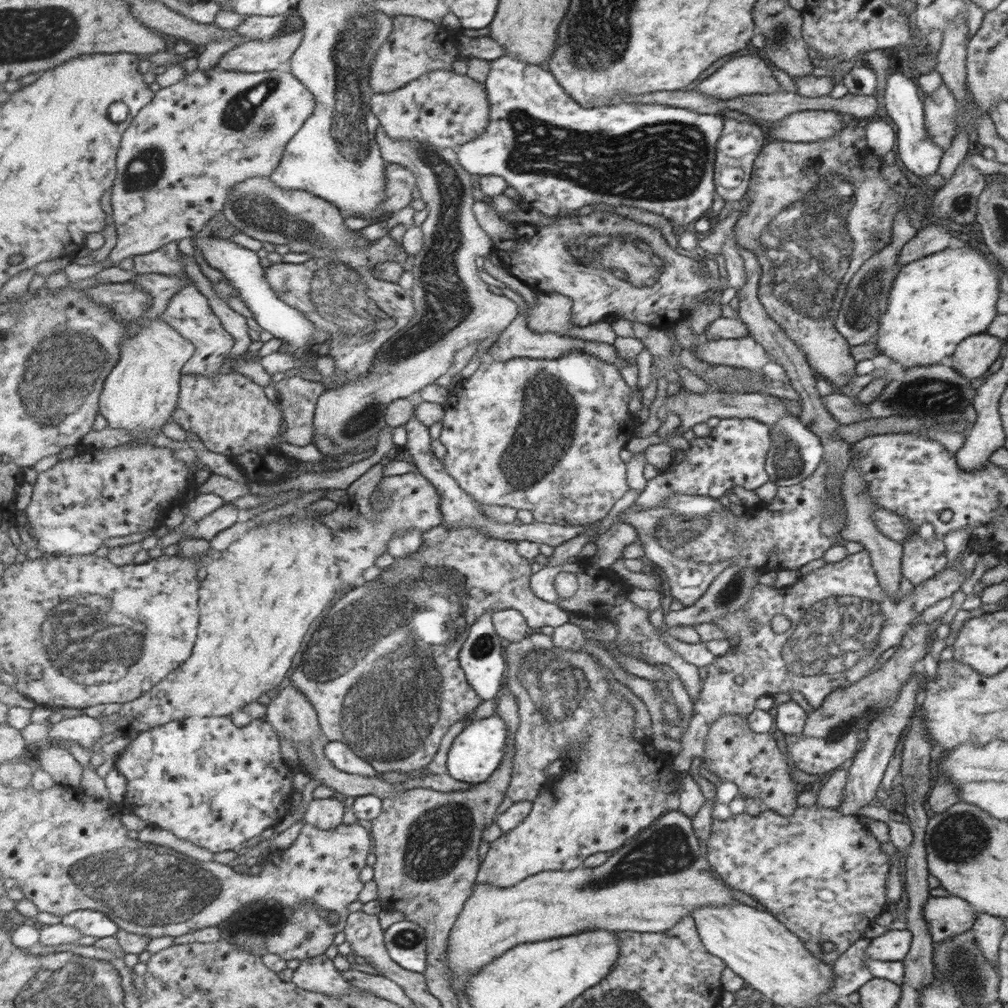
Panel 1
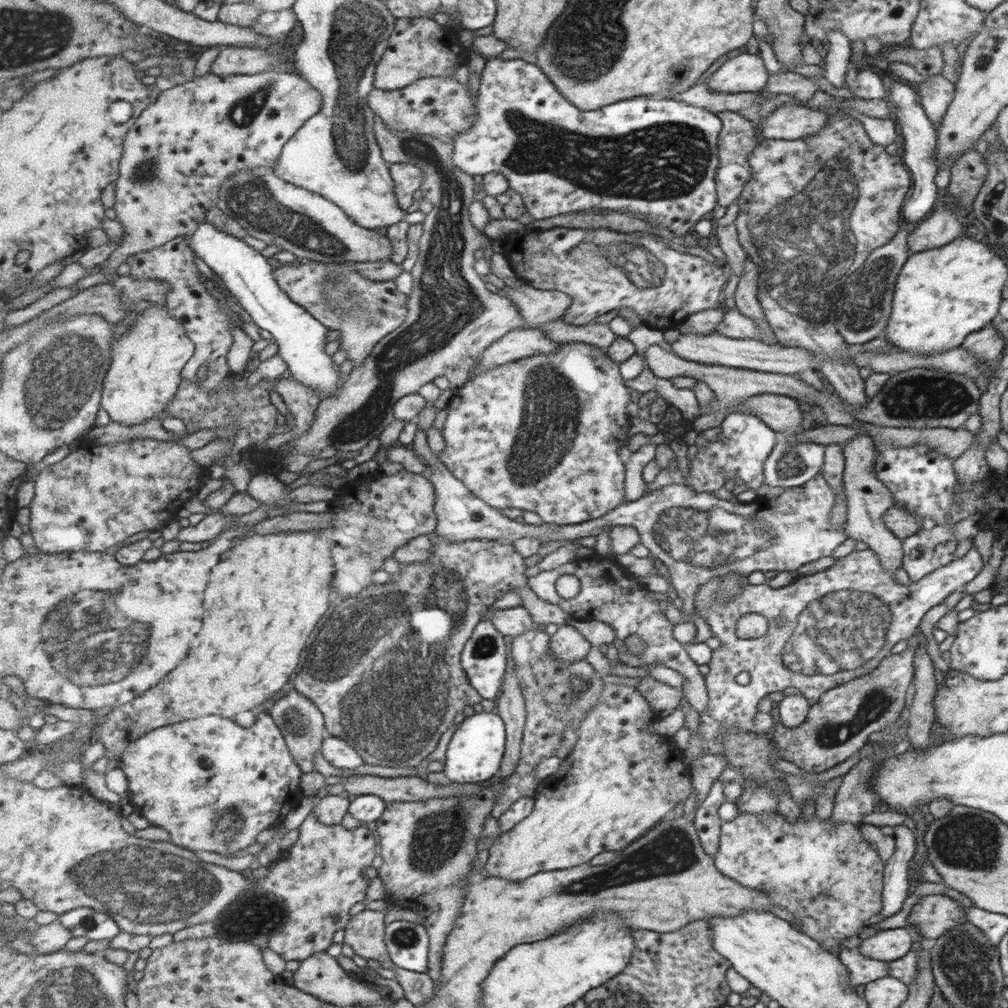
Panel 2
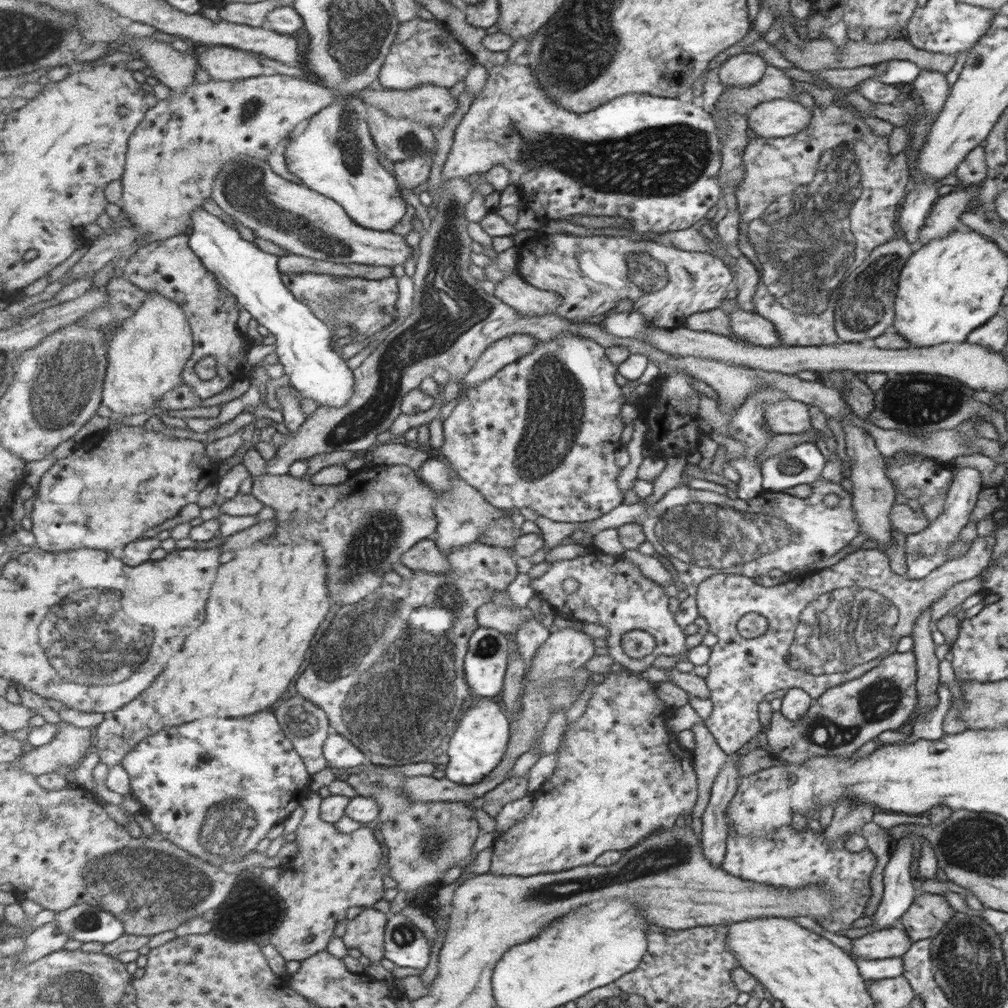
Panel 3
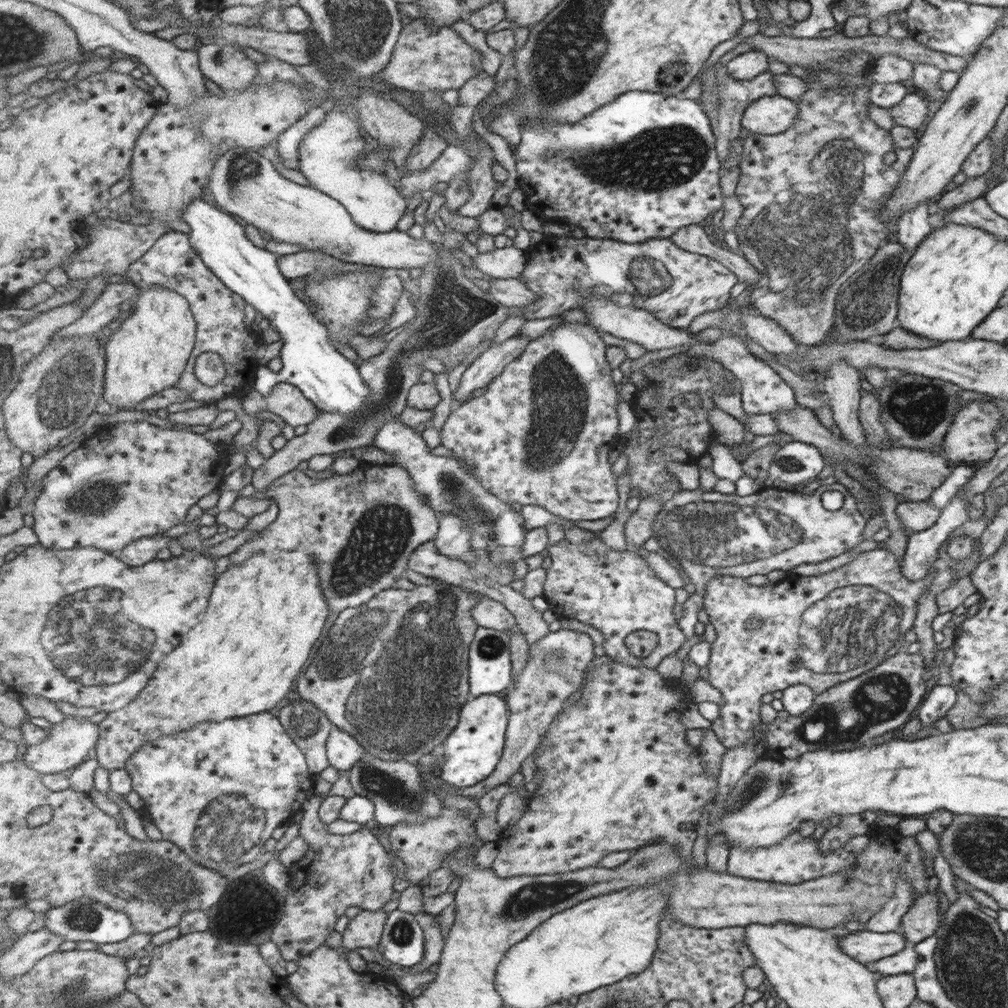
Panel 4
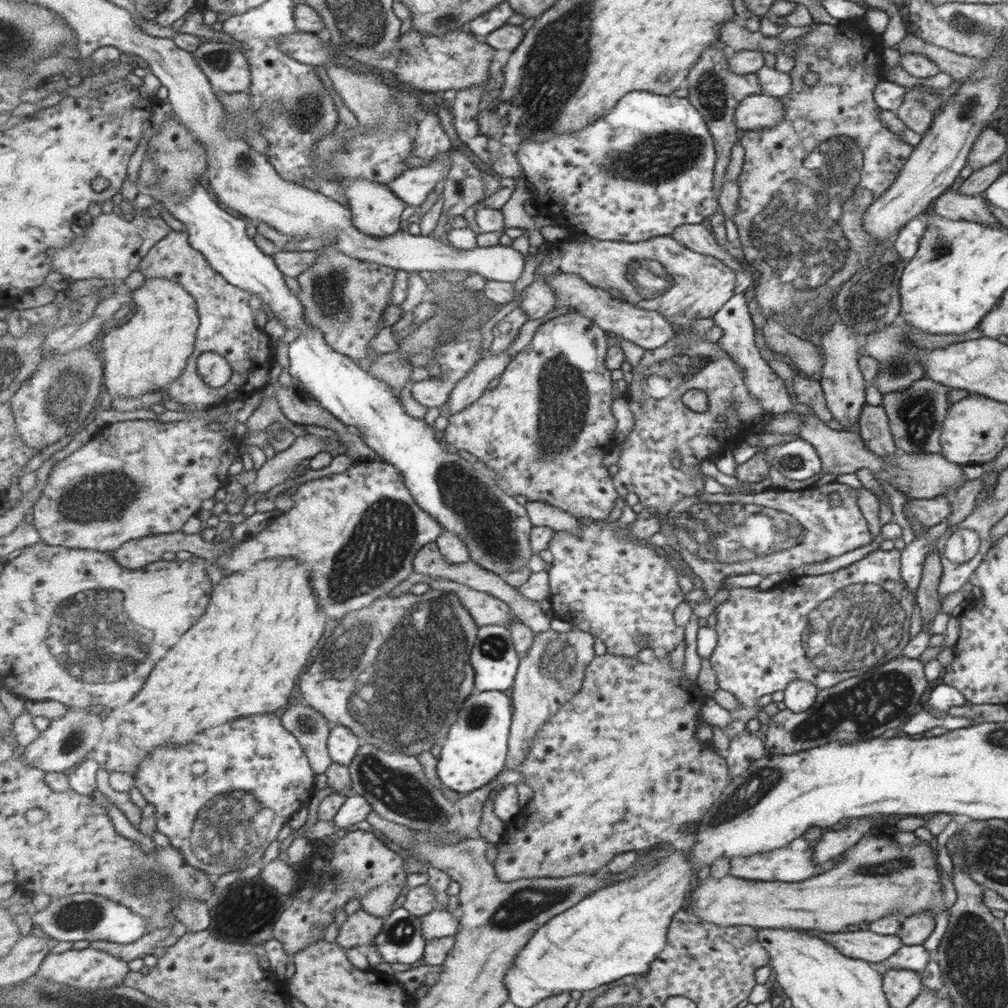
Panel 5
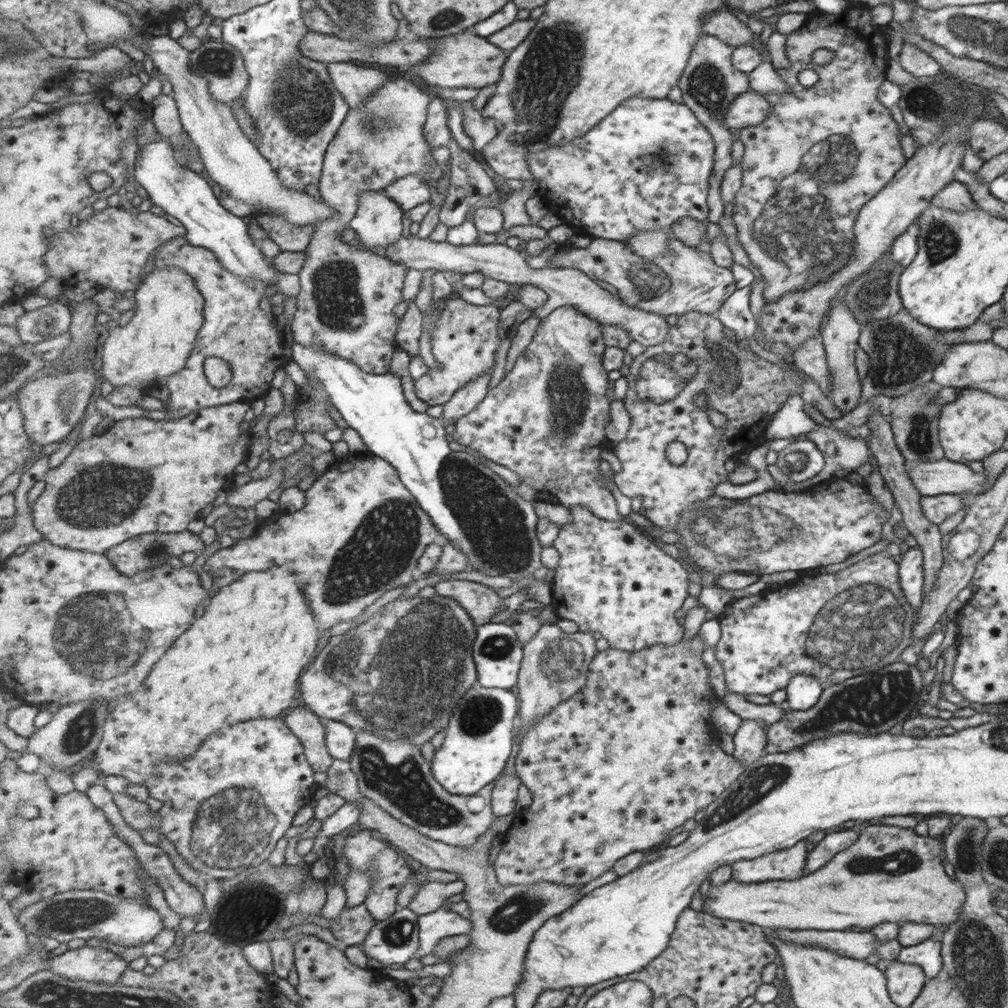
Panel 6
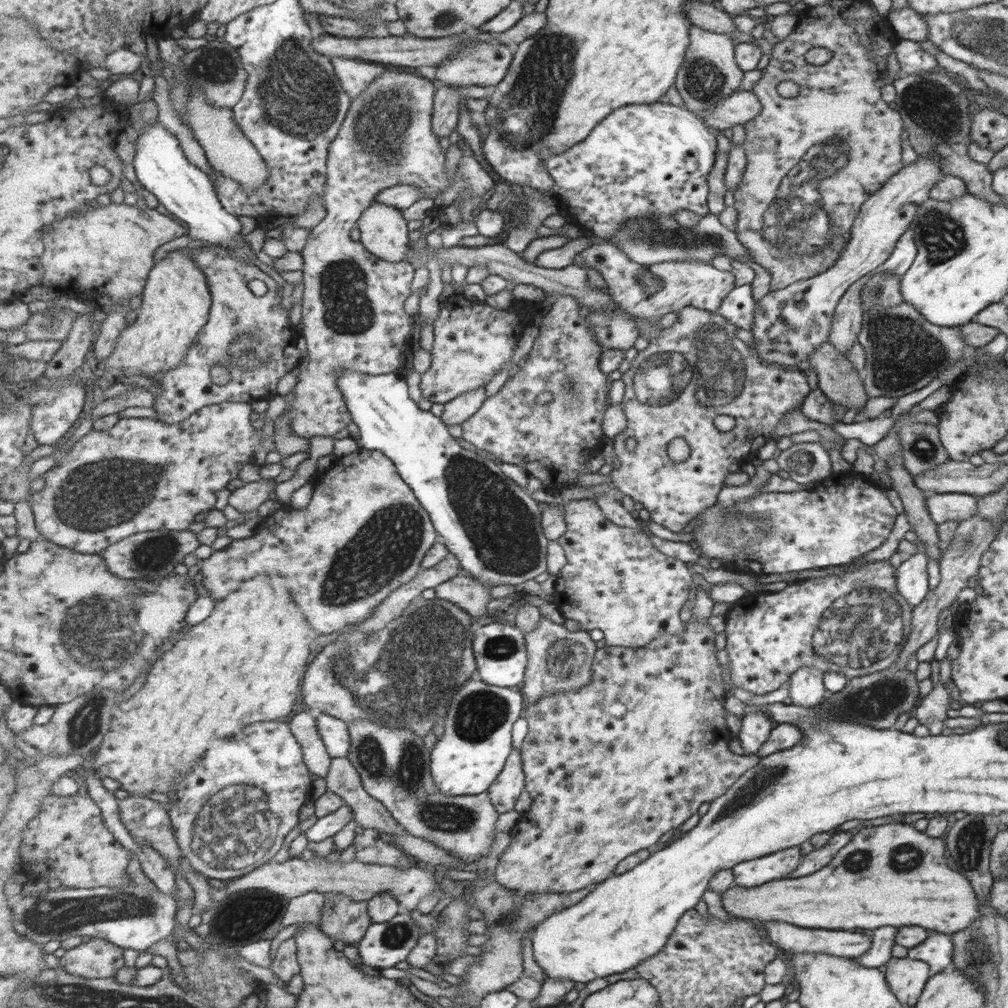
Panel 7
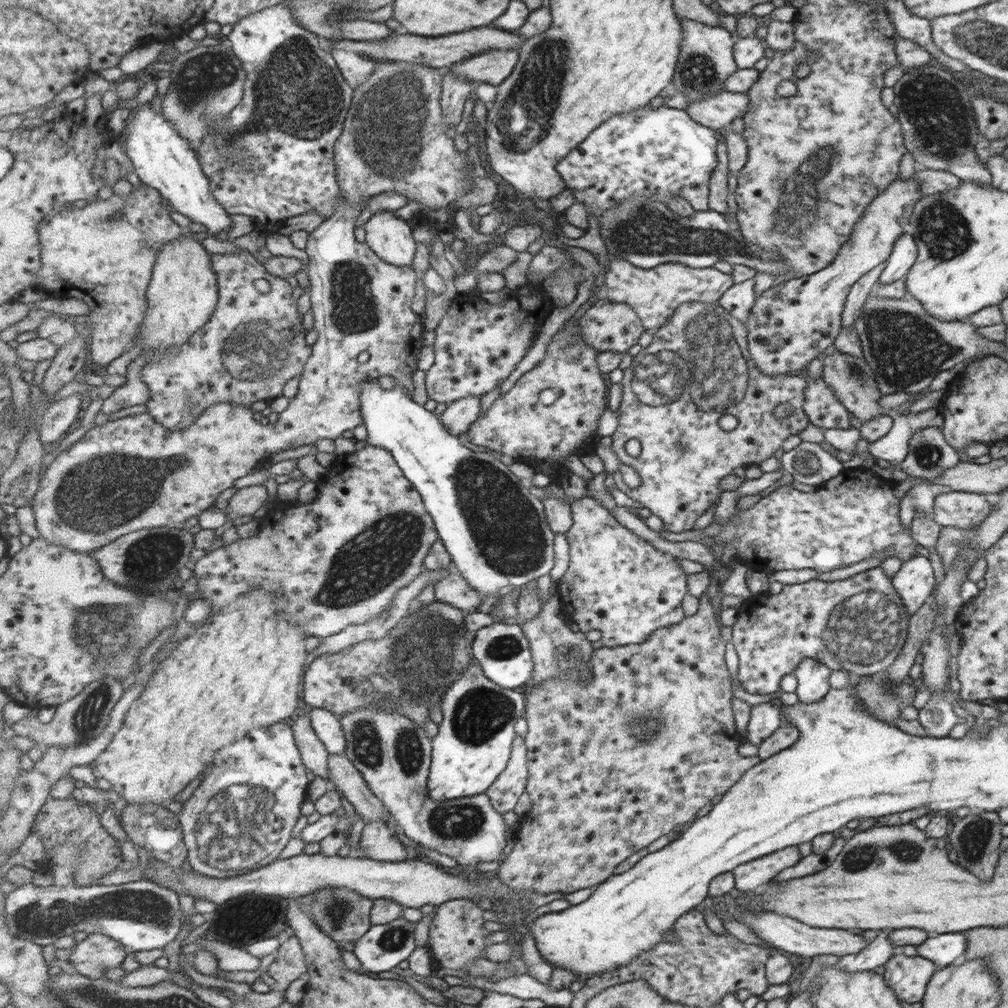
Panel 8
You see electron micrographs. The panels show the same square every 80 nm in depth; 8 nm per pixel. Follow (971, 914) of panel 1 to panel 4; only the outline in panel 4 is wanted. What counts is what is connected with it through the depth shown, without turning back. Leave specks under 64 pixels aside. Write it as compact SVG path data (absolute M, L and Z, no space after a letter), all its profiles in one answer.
M936 893L921 894L901 917L899 932L905 936L908 944L914 945L936 934L941 918L940 900Z

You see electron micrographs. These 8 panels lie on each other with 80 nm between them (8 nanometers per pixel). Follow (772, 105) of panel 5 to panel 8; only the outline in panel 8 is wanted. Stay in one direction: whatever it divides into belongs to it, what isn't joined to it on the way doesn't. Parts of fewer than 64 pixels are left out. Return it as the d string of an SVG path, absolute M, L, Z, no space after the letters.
M723 90L707 98L687 100L688 105L683 110L699 124L718 130L730 126L735 118L742 118L748 109L749 101L746 93Z

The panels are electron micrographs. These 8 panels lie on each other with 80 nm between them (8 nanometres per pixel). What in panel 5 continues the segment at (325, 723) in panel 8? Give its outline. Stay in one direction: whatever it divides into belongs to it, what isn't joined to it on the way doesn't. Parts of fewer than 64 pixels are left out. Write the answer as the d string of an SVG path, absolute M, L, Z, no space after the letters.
M334 725L328 738L328 749L335 763L349 767L360 751L360 743L361 739L349 727Z

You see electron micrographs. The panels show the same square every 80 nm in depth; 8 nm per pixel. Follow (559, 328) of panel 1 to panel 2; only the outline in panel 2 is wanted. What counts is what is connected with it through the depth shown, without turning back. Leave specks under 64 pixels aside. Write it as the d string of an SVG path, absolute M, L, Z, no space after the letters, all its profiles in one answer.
M524 282L518 287L505 285L501 293L509 297L527 320L528 326L538 328L558 318L563 319L574 302L563 290L543 290Z

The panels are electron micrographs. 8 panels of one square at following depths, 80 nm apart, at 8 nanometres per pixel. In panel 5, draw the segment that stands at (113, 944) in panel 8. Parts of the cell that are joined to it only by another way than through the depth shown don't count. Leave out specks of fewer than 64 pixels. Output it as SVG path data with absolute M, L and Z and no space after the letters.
M88 946L86 949L69 949L64 953L49 954L37 976L41 979L69 985L73 989L103 990L123 986L129 972L129 961L113 956L110 952Z

